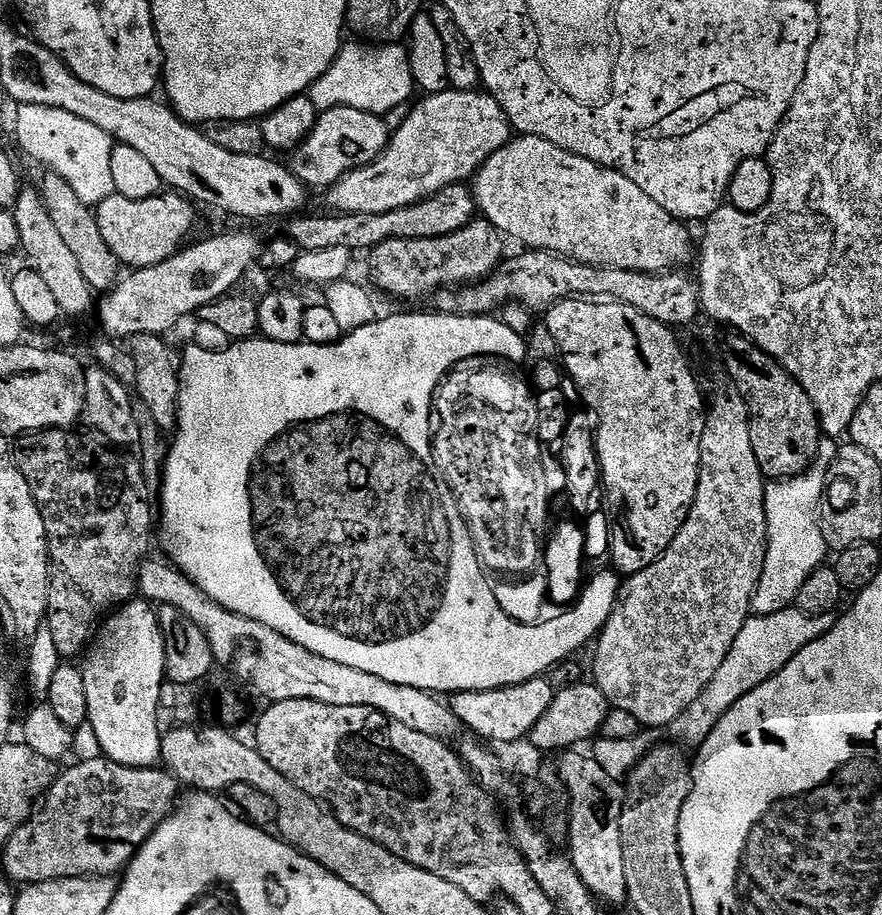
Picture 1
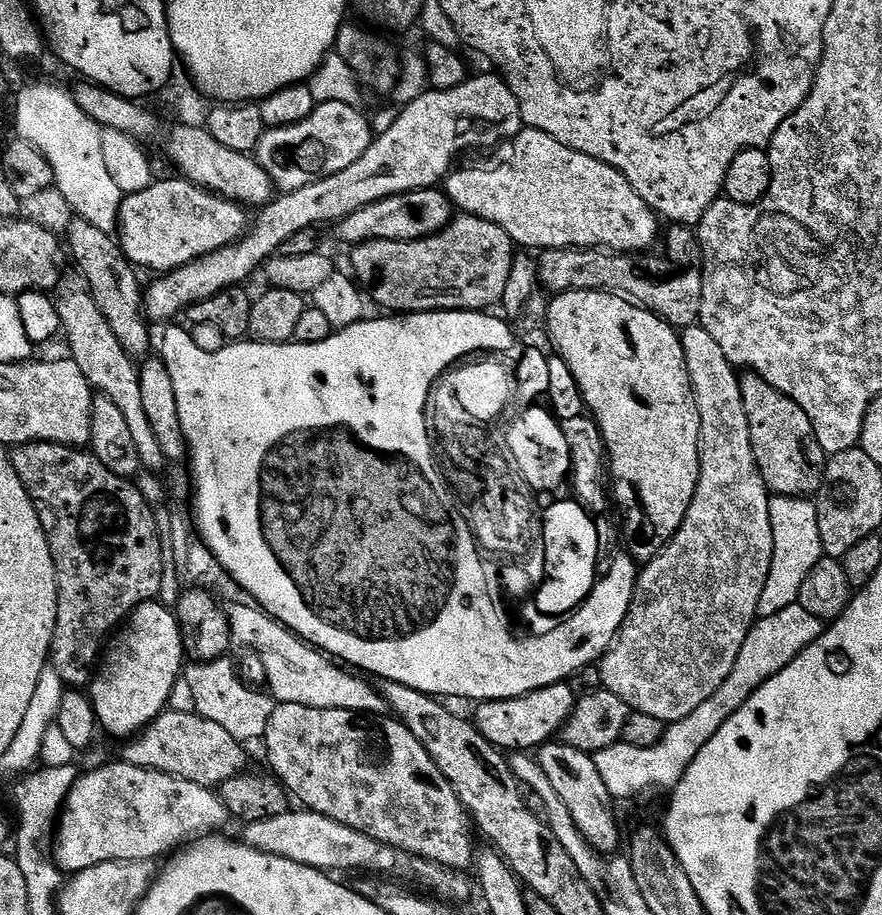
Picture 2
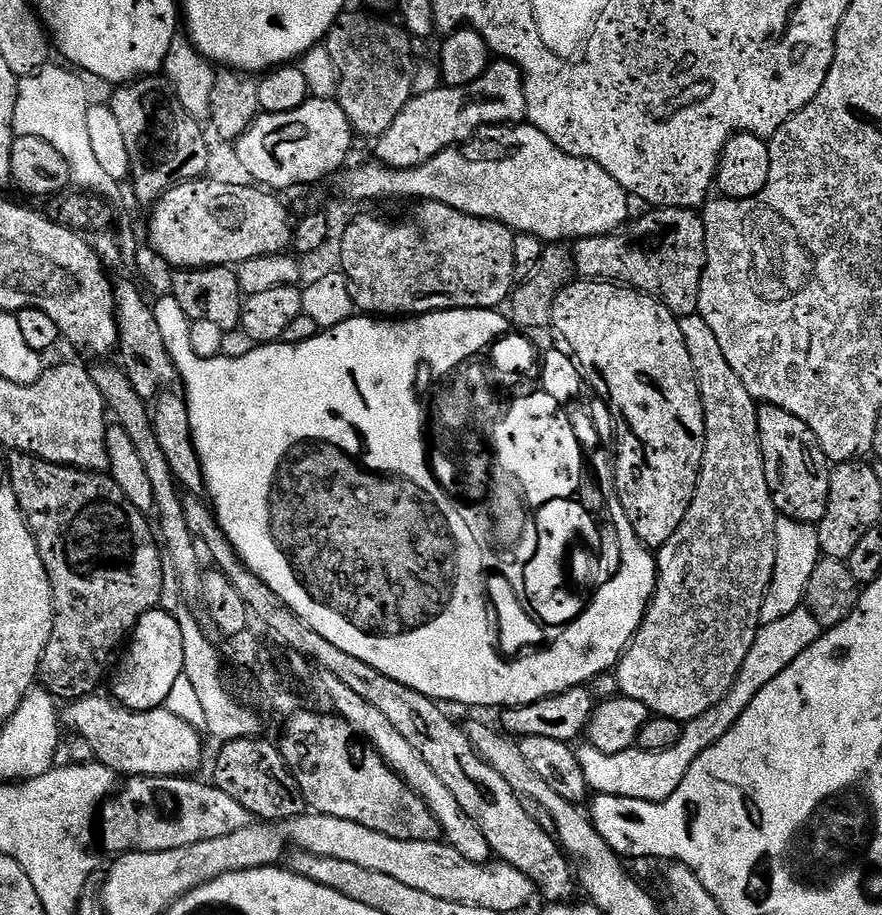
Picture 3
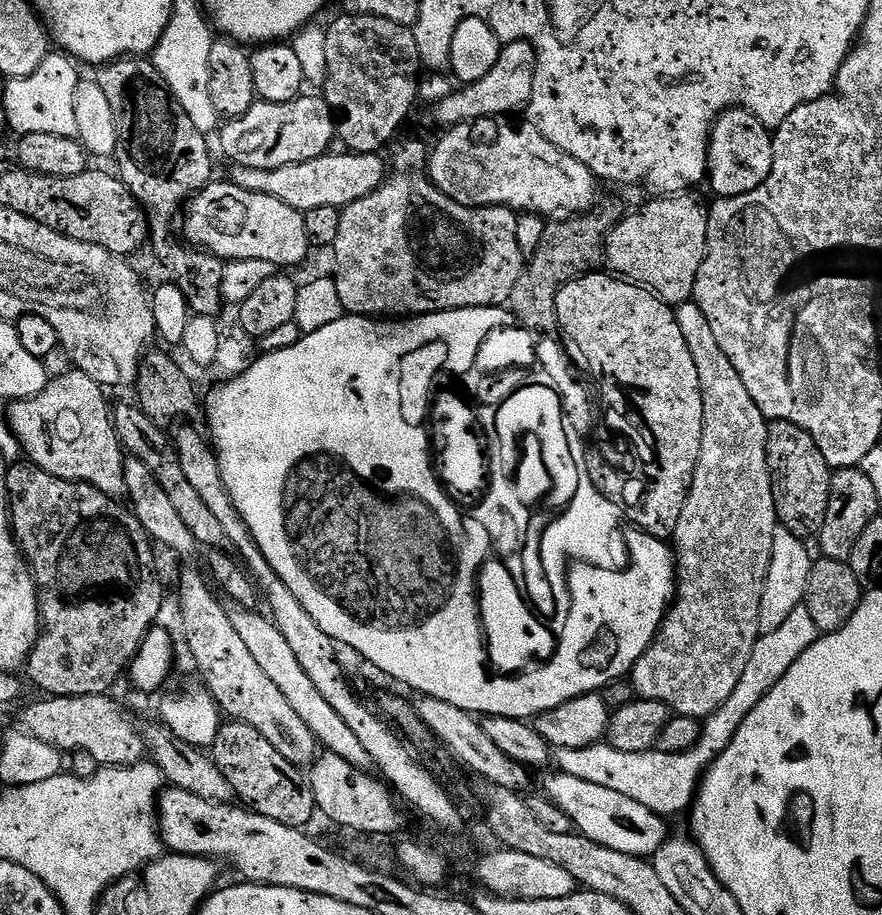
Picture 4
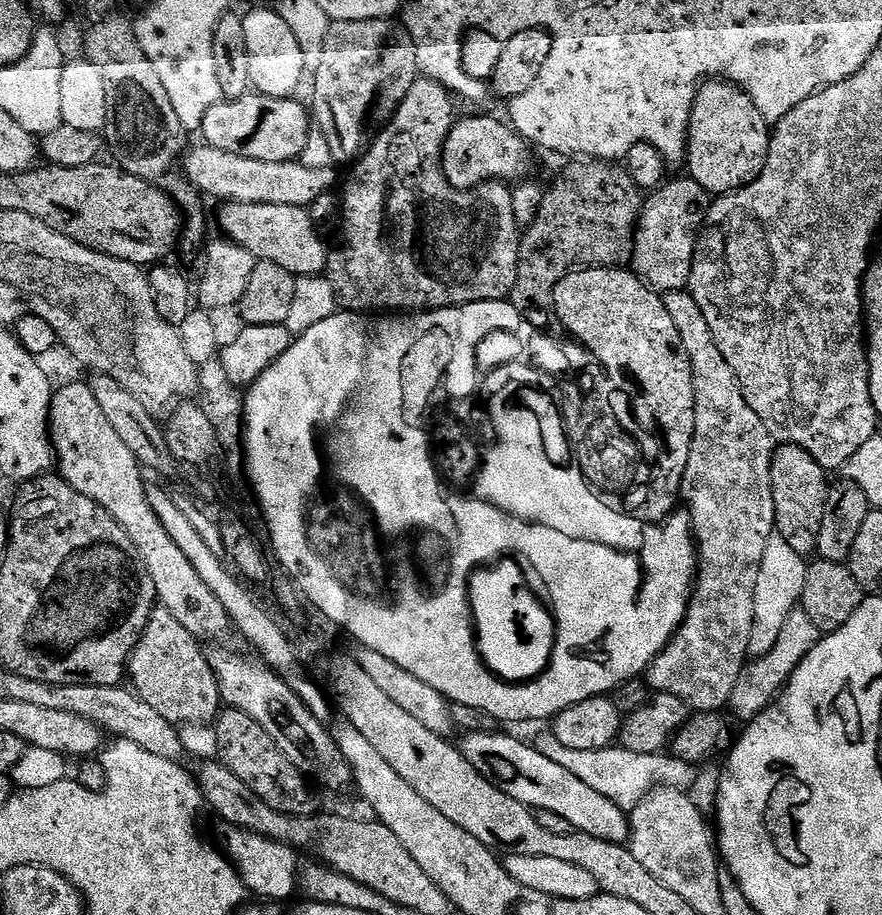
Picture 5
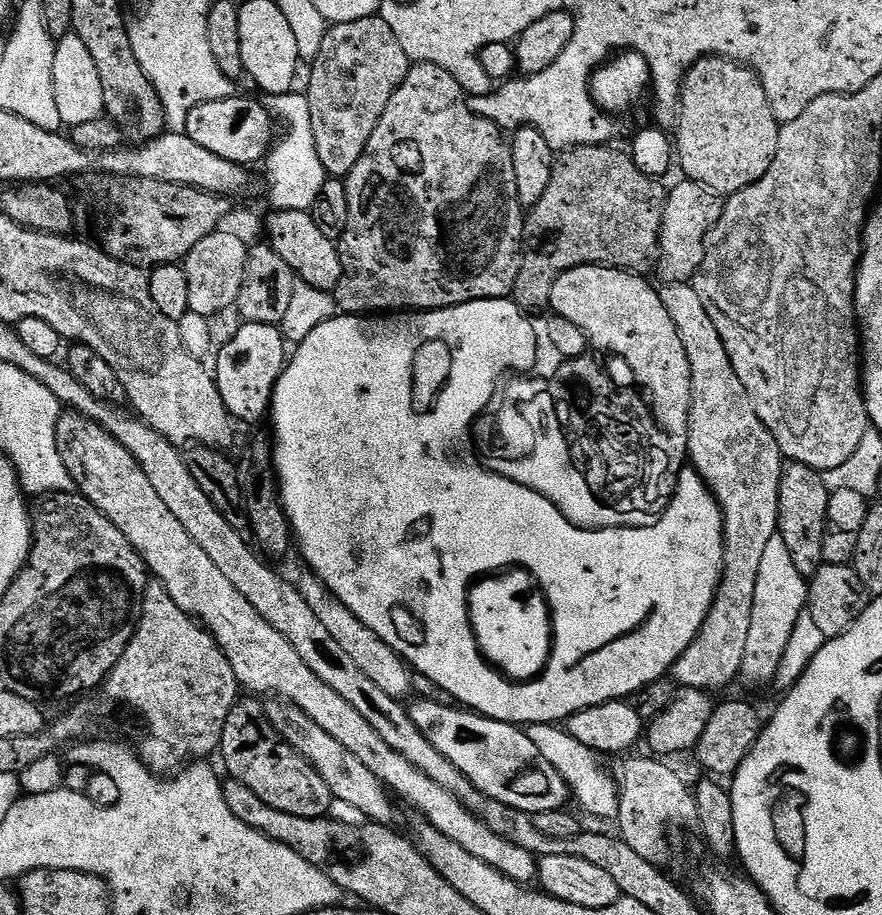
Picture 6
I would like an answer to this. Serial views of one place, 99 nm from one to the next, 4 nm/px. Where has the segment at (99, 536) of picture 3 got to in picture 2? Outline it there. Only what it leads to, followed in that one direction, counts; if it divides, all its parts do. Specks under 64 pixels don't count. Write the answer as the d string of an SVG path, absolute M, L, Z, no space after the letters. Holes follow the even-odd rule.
M43 442L22 444L12 452L12 465L18 478L22 478L24 488L30 494L30 498L38 510L38 518L42 522L50 546L50 554L54 558L56 585L58 586L58 622L54 626L50 666L56 671L58 678L62 678L65 686L72 690L80 690L92 683L93 675L98 668L98 661L102 656L102 649L109 637L128 620L131 613L140 604L155 601L159 597L162 583L162 544L159 541L158 526L155 525L154 514L143 491L139 487L136 489L132 485L135 483L129 477L119 476L106 470L106 466L102 466L100 459L84 448L72 448L69 444L45 444Z

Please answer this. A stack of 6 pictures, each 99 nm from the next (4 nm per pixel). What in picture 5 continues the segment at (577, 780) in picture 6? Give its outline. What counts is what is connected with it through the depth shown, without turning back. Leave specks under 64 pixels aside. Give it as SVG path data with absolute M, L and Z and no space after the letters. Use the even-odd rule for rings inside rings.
M551 734L538 737L534 740L534 746L539 752L547 752L554 762L566 766L566 770L570 770L574 778L582 778L582 782L586 782L590 790L598 790L598 794L610 798L610 802L625 810L636 808L648 797L649 792L661 786L688 790L696 780L697 769L693 765L676 760L671 754L634 754L619 746L602 750L569 750Z

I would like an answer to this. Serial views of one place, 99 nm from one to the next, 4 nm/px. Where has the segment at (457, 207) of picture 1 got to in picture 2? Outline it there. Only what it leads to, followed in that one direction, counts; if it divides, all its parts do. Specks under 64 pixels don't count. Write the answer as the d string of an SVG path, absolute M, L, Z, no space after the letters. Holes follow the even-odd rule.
M439 187L423 188L394 194L370 206L362 206L362 210L354 210L354 214L346 214L346 218L338 221L334 231L337 238L348 244L347 246L365 244L371 240L414 242L440 232L447 224L452 223L453 219L454 205L447 192Z

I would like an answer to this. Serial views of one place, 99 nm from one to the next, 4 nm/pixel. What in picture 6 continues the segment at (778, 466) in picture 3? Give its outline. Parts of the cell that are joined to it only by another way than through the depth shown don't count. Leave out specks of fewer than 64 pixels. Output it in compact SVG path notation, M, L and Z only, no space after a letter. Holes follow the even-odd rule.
M785 463L784 473L780 476L778 490L778 535L786 547L790 549L790 558L794 558L794 566L805 578L811 578L822 567L824 555L822 542L826 530L826 510L830 491L826 486L823 475L815 468L805 464Z

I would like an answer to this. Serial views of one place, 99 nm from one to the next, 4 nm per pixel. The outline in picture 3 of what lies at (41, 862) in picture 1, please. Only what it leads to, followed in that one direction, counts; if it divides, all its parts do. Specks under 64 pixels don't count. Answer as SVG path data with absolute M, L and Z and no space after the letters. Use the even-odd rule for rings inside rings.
M133 776L123 781L122 787L111 798L104 801L102 811L98 816L98 832L104 835L104 844L112 851L112 854L123 854L126 852L157 852L158 850L174 850L178 846L190 846L194 842L206 842L210 838L222 838L222 834L234 834L234 830L242 830L250 823L248 812L239 802L234 802L230 794L222 794L216 785L211 782L199 784L196 778L185 778L182 776Z

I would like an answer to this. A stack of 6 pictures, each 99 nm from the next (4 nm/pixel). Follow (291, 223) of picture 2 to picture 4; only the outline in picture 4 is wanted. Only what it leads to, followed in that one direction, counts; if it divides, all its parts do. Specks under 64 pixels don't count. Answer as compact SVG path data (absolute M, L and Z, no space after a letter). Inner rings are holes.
M515 40L504 44L498 54L498 62L490 69L490 74L473 84L457 87L449 96L437 101L431 109L432 116L443 126L455 126L465 122L481 120L487 116L508 116L525 111L534 94L534 74L536 73L536 51L530 42Z

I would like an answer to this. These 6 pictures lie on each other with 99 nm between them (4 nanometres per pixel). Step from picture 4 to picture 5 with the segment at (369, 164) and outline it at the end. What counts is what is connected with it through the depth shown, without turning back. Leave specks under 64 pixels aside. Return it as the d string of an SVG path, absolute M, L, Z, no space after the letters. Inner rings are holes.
M207 146L199 147L193 147L183 157L183 175L201 194L205 197L213 196L219 202L307 208L314 202L314 198L337 187L336 176L331 167L311 169L310 166L294 160L258 162L254 158L242 158L242 154L230 154L226 150Z

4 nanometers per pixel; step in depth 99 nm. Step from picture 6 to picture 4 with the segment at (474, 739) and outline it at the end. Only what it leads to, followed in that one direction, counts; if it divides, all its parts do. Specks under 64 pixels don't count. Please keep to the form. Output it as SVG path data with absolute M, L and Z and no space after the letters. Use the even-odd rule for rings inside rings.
M559 770L553 773L542 788L543 795L570 814L570 822L579 835L598 842L598 846L618 850L618 854L651 858L669 839L665 817L642 806L642 802L634 802L634 798L626 798L626 794L618 794L618 790L582 782L582 778L574 778Z

